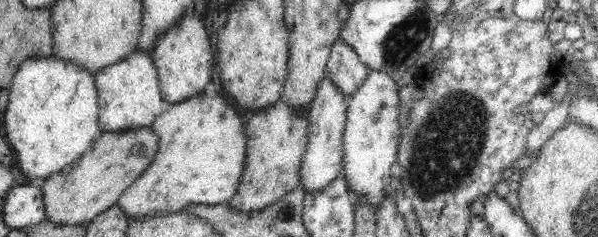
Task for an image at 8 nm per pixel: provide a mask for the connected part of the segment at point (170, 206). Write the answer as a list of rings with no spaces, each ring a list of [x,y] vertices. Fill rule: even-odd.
[[[210,90],[193,95],[187,101],[169,104],[151,127],[155,136],[159,138],[159,149],[147,169],[144,169],[144,172],[118,199],[117,204],[127,217],[141,219],[141,217],[185,212],[189,205],[227,204],[237,193],[246,160],[247,136],[241,116],[223,97]]]

